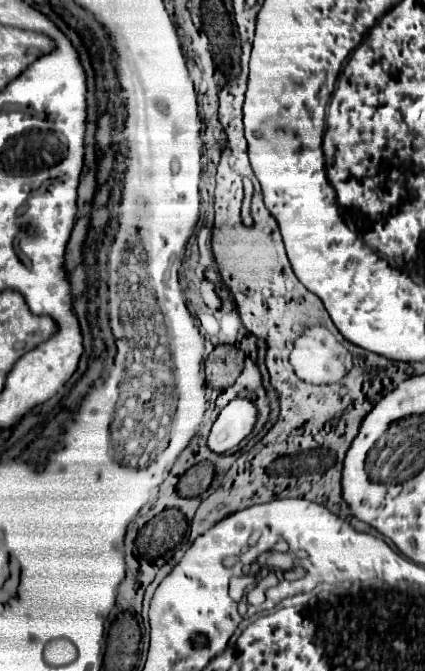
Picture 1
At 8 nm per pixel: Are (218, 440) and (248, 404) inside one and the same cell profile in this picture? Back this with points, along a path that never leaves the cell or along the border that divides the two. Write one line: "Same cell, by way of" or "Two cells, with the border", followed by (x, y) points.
Same cell, by way of (234, 424)

